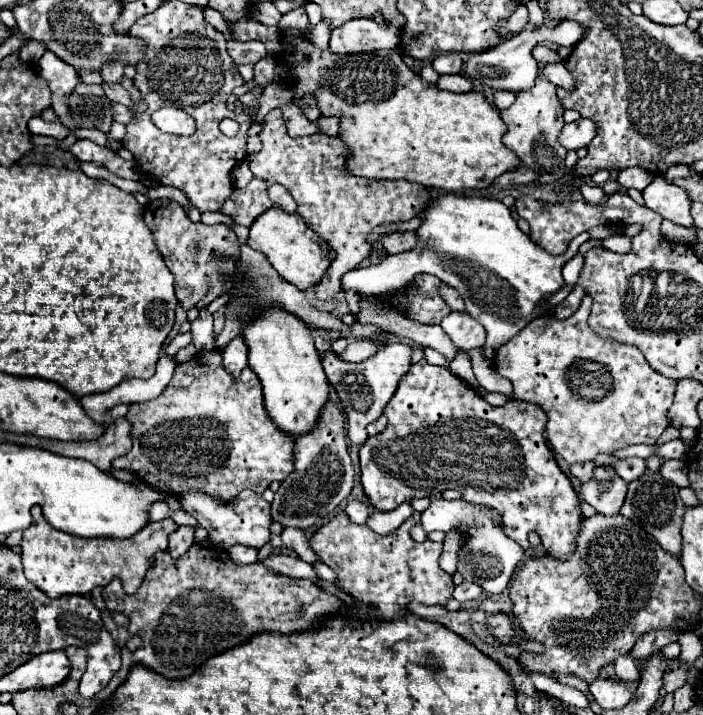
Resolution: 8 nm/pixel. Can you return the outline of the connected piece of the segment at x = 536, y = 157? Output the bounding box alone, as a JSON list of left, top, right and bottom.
[500,45,568,183]

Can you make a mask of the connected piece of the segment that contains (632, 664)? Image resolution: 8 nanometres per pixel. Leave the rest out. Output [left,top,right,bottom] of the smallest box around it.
[612,655,640,681]

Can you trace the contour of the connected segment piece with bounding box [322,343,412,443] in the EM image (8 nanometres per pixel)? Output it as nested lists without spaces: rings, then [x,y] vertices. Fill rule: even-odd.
[[[388,343],[378,353],[374,353],[362,363],[344,363],[336,359],[332,351],[322,357],[326,377],[336,387],[340,403],[348,415],[348,437],[352,443],[364,443],[368,439],[366,425],[372,423],[374,419],[380,419],[384,407],[396,393],[400,379],[410,369],[410,353],[412,353],[410,345]]]

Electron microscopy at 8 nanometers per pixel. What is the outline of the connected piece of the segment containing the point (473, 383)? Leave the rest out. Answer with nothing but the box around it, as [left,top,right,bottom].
[450,351,478,389]

